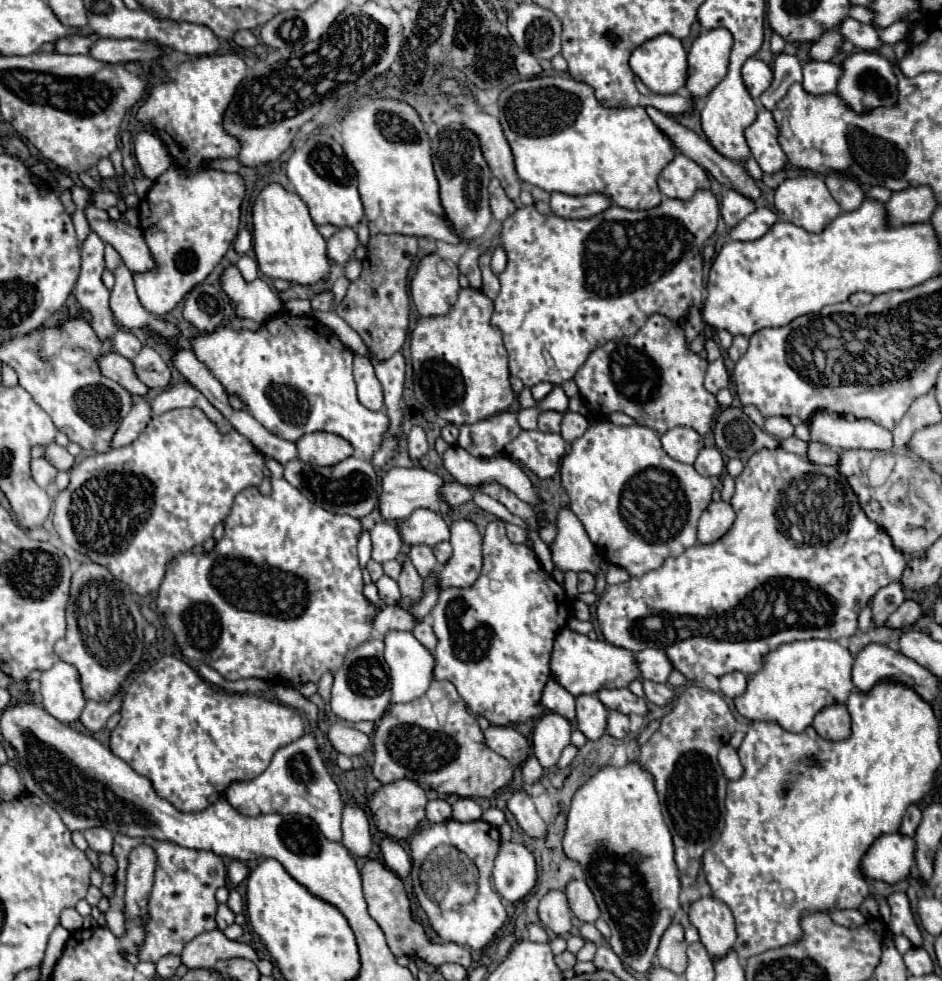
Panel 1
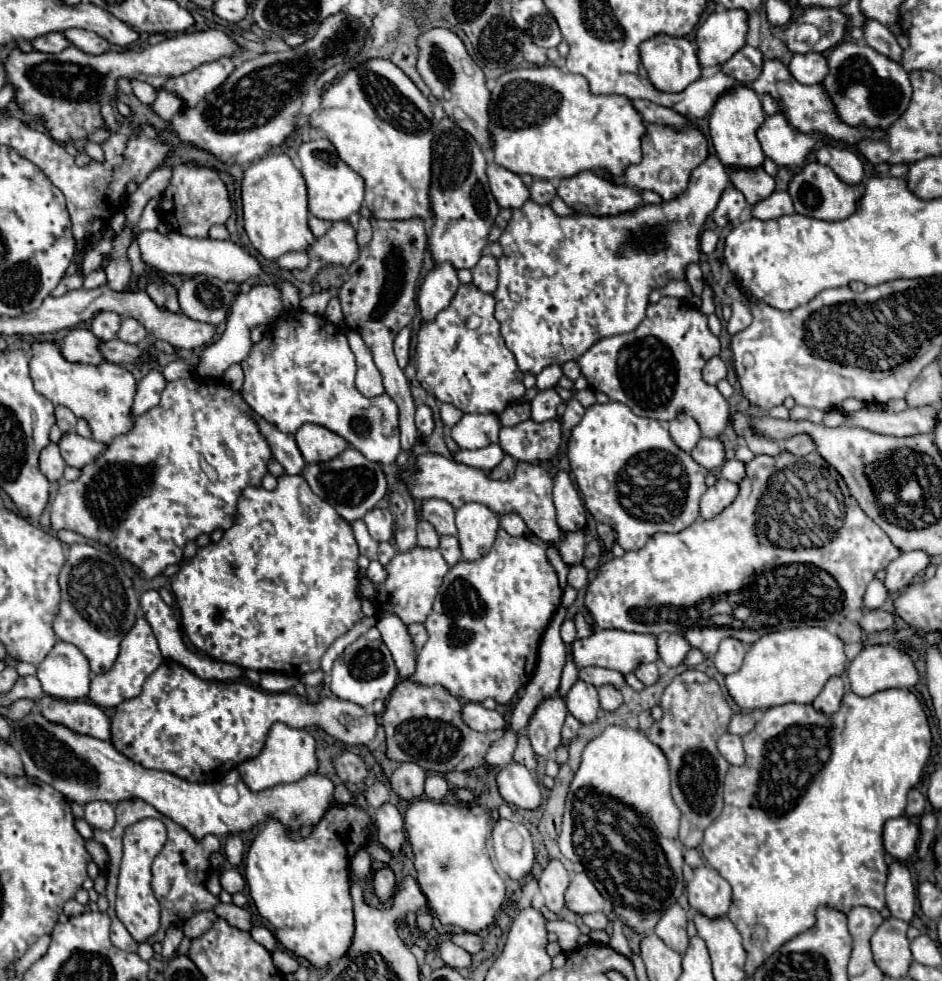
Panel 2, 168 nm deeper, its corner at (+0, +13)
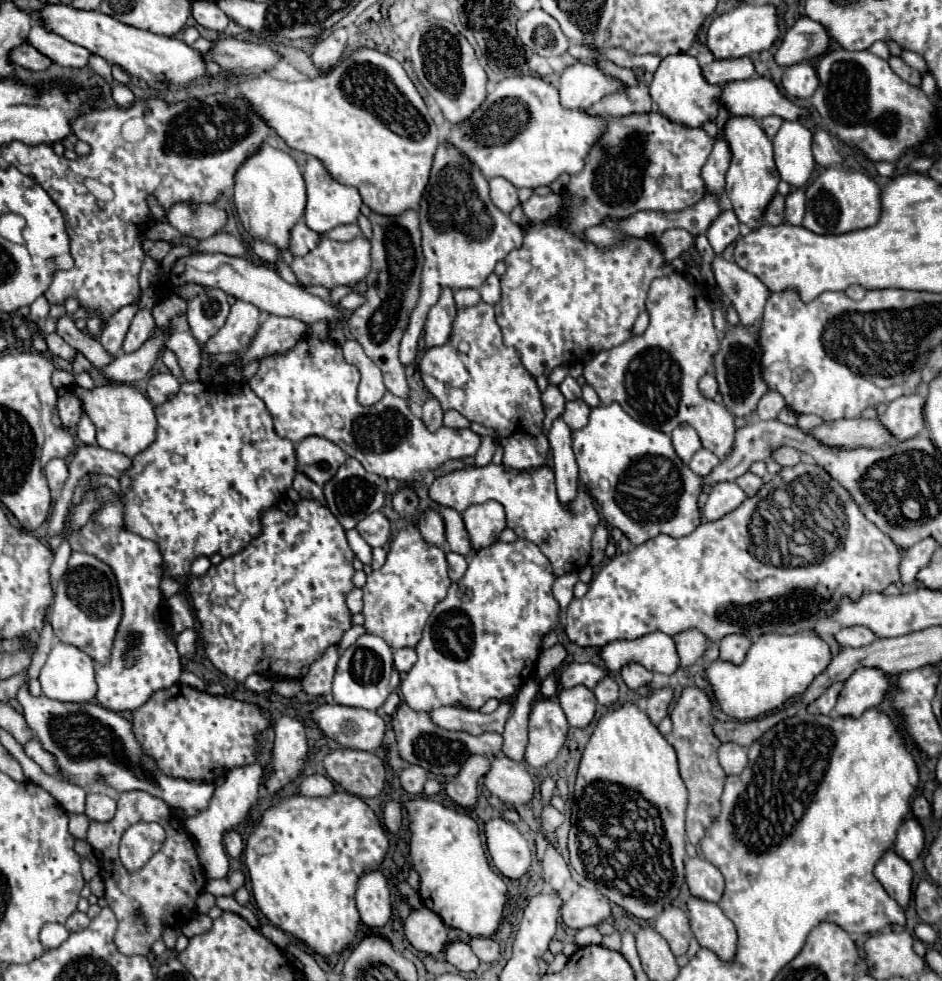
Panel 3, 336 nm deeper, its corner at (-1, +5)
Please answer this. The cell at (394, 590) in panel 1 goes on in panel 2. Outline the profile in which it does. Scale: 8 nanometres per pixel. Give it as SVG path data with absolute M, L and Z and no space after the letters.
M371 561L369 569L367 569L367 577L369 577L375 585L379 585L379 583L383 583L383 581L387 579L387 571L385 571L385 567L383 567L379 561Z

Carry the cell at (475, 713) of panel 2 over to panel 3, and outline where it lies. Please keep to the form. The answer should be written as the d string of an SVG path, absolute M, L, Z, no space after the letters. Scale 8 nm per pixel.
M500 703L494 713L480 713L466 707L438 707L430 711L432 723L450 731L466 731L472 735L480 735L484 731L504 731L504 723L510 713L510 703Z

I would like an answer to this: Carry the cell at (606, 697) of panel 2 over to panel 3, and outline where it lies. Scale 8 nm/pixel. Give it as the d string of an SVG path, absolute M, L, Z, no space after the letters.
M606 675L606 677L594 687L594 695L596 695L596 701L598 701L600 705L606 705L606 707L614 705L614 703L618 701L618 685L616 685L616 681L614 681L610 675Z

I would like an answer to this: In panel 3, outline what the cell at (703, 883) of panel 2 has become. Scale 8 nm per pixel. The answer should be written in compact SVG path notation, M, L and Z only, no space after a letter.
M690 857L686 863L686 883L690 893L702 897L706 901L720 901L724 891L724 877L722 873L702 857Z

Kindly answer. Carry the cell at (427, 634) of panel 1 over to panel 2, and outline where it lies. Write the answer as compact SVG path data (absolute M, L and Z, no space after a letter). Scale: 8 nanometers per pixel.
M413 623L413 625L409 625L409 633L411 633L411 637L413 637L413 643L417 645L417 651L423 649L423 645L425 645L425 641L427 641L427 637L429 637L425 625L423 625L423 623Z

